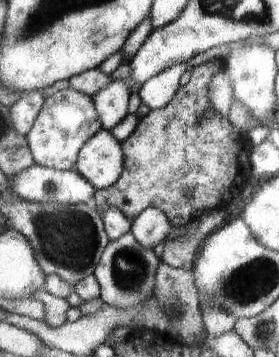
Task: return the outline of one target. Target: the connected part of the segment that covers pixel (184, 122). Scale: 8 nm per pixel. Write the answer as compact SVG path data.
M206 62L200 66L193 67L190 69L192 72L190 81L186 85L180 86L179 90L174 94L172 101L166 105L165 108L150 110L148 115L145 115L143 118L139 118L139 122L134 129L134 132L121 143L121 146L124 150L125 162L124 162L124 171L122 175L118 178L118 181L112 185L112 187L106 188L105 190L96 191L94 199L96 201L96 210L102 215L106 210L117 209L120 210L130 221L132 221L140 212L143 212L144 209L148 207L157 207L161 209L168 218L170 225L175 228L181 228L186 226L198 217L202 213L211 213L216 209L226 209L230 203L232 203L232 197L238 195L240 187L244 185L244 181L249 179L251 176L251 151L254 148L247 137L242 133L241 130L234 130L234 126L231 124L231 121L228 119L227 115L221 114L218 110L215 109L212 105L212 98L210 97L212 81L214 77L218 75L220 67L218 63Z

